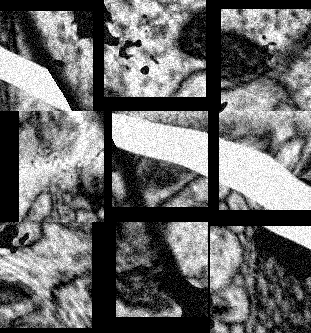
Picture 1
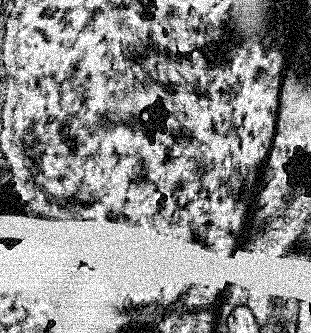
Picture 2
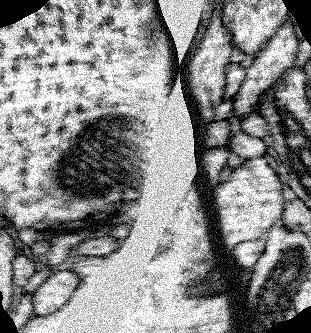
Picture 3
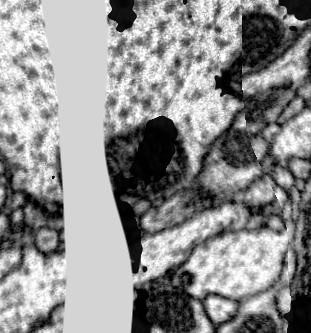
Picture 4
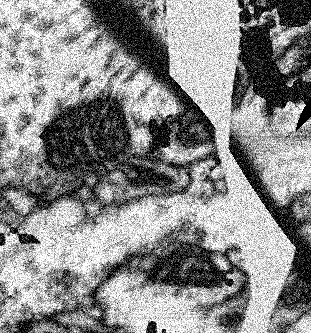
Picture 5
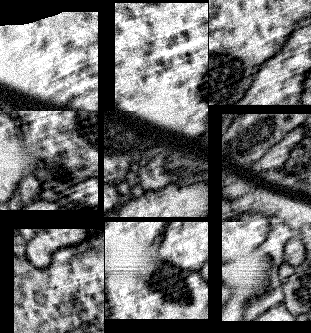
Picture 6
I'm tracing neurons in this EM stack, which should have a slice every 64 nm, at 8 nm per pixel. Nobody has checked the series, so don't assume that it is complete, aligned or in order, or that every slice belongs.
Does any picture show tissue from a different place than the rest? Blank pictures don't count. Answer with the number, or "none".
2

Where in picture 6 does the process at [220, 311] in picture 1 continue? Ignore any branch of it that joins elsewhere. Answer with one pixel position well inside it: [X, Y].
[294, 251]

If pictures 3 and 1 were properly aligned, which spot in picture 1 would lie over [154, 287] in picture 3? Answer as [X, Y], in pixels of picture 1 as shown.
[71, 250]

